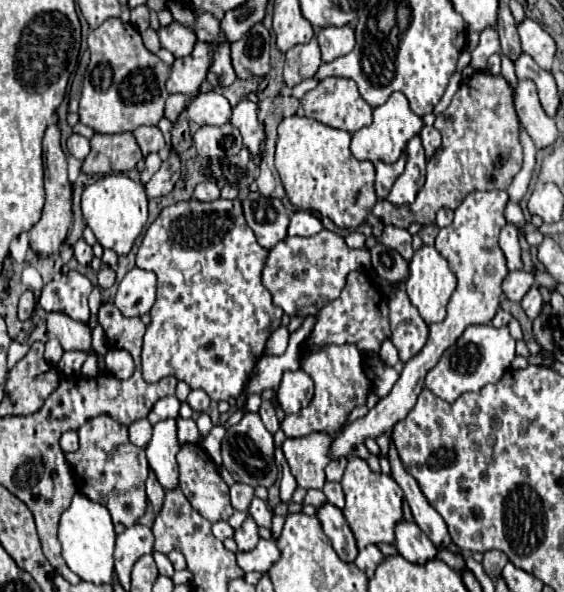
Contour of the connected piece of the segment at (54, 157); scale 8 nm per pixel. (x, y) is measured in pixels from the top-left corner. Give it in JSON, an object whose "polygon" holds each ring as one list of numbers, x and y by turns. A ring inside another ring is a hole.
{"polygon":[[55,122,49,124,47,130,45,130,45,138,43,138,43,152,45,152,45,164,47,164,47,176,45,176,45,194,47,194,47,198,45,198,41,220,27,232,33,252,45,254,45,256,59,252,61,244,65,242,67,230,71,226,71,220,73,220,73,212,71,212,71,182,67,178,67,158,65,158,65,152,61,150,59,138,61,138,59,126]]}

